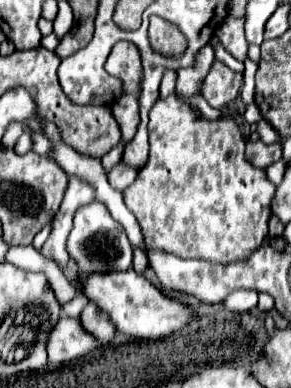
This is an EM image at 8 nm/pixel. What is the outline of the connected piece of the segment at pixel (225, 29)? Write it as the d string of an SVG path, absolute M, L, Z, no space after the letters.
M226 16L222 24L216 28L216 38L222 42L222 46L238 60L244 60L248 54L248 42L244 38L244 18Z

